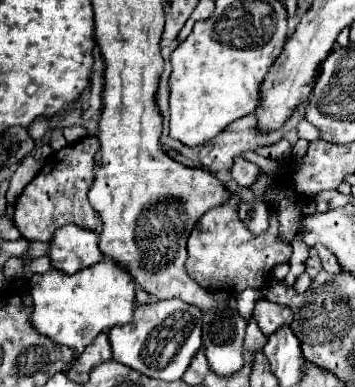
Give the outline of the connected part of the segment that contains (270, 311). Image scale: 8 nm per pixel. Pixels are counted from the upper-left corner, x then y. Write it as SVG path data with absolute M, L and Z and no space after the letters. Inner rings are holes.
M266 298L258 300L252 312L252 320L256 320L256 324L260 326L260 330L270 336L272 332L276 332L280 326L290 324L292 320L292 310L286 306L278 306L274 302L268 302Z

